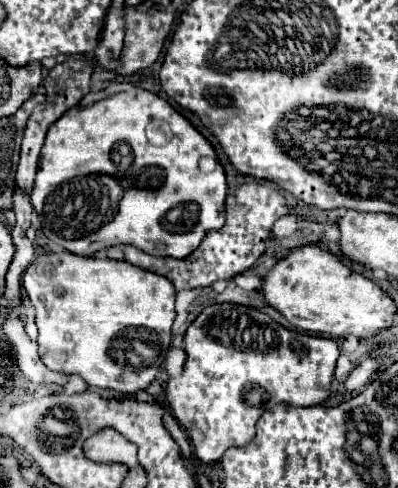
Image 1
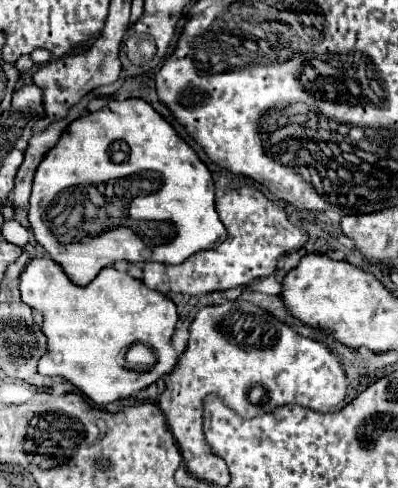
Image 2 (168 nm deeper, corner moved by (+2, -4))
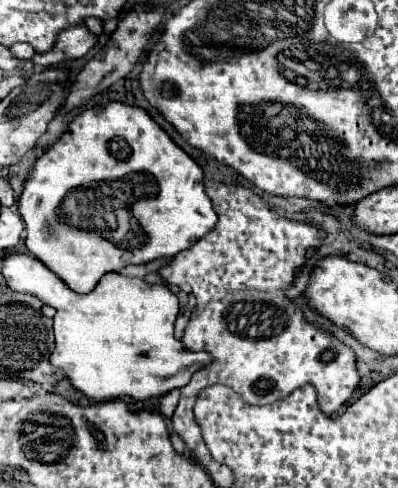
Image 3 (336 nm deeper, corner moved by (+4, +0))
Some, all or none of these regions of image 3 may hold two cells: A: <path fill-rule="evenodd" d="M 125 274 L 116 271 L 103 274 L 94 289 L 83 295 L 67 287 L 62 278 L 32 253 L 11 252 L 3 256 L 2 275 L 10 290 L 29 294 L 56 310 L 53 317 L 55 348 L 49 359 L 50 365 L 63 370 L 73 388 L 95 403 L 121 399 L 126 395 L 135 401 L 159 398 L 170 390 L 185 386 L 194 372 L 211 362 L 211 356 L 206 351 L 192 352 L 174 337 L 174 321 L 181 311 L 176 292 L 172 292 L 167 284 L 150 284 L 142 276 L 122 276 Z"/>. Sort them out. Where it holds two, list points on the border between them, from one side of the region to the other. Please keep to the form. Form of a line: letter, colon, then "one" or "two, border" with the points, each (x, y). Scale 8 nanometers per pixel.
A: one

